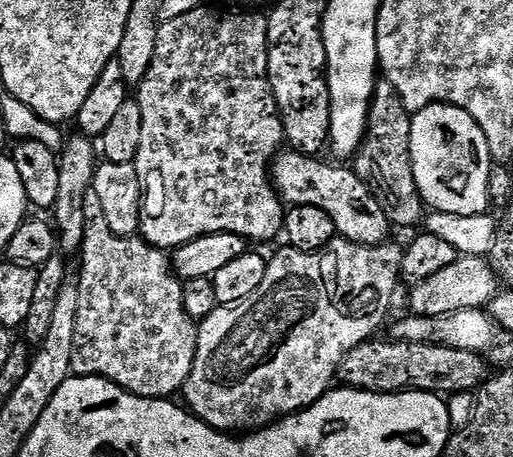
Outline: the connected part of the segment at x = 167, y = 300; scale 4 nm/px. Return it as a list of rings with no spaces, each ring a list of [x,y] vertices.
[[[104,215],[96,216],[96,220],[94,217],[88,223],[87,238],[81,251],[83,277],[77,281],[80,308],[77,310],[71,371],[77,376],[100,376],[146,400],[178,397],[193,371],[201,335],[200,329],[195,329],[196,321],[184,306],[184,283],[176,275],[172,257],[164,249],[135,234],[119,236],[110,229]]]

